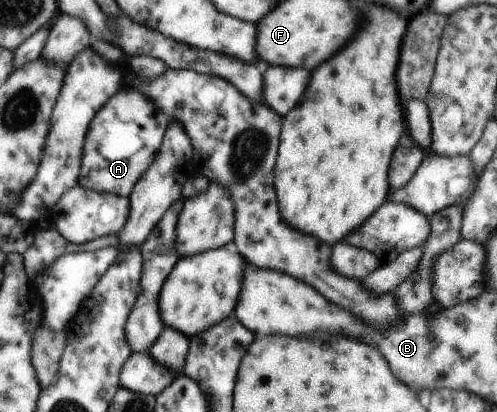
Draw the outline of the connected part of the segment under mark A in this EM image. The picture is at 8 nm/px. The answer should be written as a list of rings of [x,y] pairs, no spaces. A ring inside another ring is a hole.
[[[124,85],[90,122],[77,184],[86,190],[129,197],[138,180],[154,162],[169,122],[170,118],[144,94]]]

